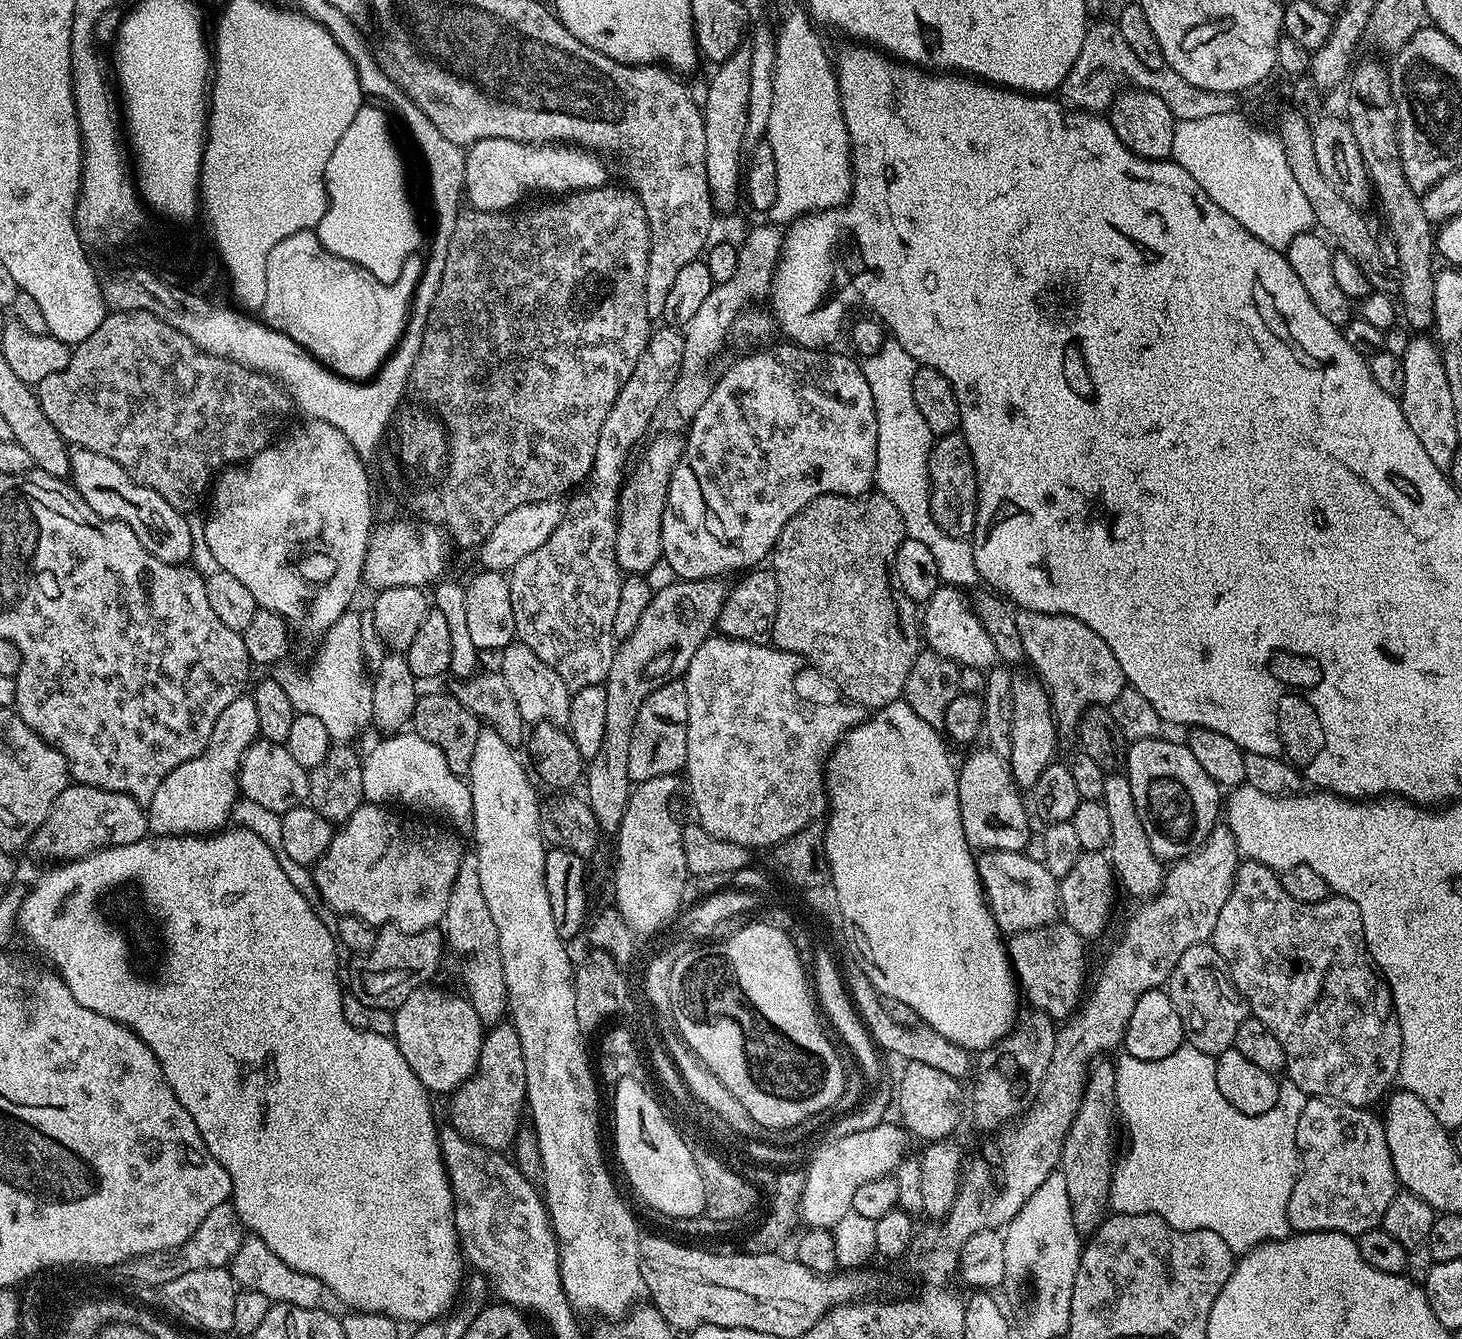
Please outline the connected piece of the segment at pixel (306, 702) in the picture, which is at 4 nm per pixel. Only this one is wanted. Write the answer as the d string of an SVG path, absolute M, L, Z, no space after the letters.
M356 610L344 613L319 641L320 653L308 676L288 672L279 677L280 684L297 713L314 715L326 726L332 742L352 742L367 724L373 723L372 680L364 669L364 624Z

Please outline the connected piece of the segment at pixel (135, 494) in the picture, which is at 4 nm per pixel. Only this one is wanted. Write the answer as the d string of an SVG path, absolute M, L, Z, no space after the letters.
M73 447L70 458L71 483L82 494L84 501L98 514L107 520L121 520L134 530L134 534L158 558L167 564L182 564L191 561L192 528L188 525L189 517L178 511L166 498L162 498L154 490L134 482L118 462L110 462L110 458L102 458L102 454L94 454L94 450Z

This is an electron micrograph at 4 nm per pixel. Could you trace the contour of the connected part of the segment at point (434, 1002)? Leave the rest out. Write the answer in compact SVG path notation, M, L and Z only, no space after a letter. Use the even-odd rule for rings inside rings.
M432 987L415 988L406 998L406 1002L402 1002L402 1006L395 1009L396 1034L394 1039L398 1050L402 1050L402 1058L410 1062L410 1070L418 1074L422 1086L428 1089L429 1093L451 1094L475 1072L482 1050L482 1042L486 1035L486 1025L478 1018L478 1014L474 1014L474 1006L463 995L455 996L452 992L443 992L440 988Z

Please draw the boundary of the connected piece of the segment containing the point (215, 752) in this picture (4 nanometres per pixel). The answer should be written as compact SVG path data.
M251 695L234 698L218 722L214 734L198 758L182 762L178 770L166 774L162 786L146 805L148 831L158 836L198 836L221 831L229 823L232 808L238 799L240 763L251 744L260 736L257 707Z

